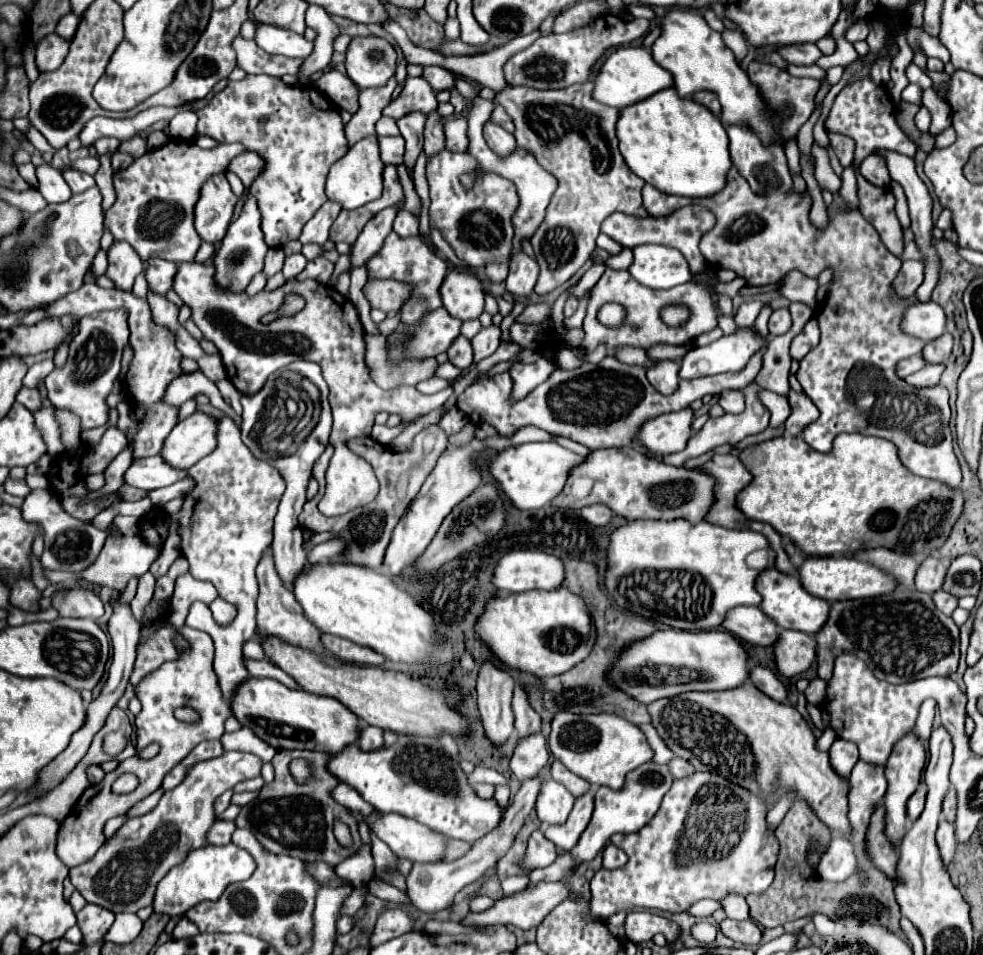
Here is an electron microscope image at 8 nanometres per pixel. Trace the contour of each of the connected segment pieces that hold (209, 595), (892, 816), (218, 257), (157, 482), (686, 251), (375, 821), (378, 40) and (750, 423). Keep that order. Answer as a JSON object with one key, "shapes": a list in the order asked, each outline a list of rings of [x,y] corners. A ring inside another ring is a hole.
{"shapes":[[[[190,573],[178,577],[174,597],[172,597],[174,609],[172,609],[172,615],[170,615],[170,623],[174,623],[176,627],[182,627],[184,621],[186,621],[188,609],[194,601],[204,601],[206,605],[210,605],[216,597],[218,597],[218,593],[216,593],[212,583],[194,579]]],[[[912,733],[902,737],[894,745],[894,749],[888,757],[888,763],[886,763],[886,769],[884,769],[884,775],[888,779],[888,789],[886,789],[886,797],[884,797],[884,811],[886,811],[884,813],[884,817],[886,817],[884,823],[886,823],[886,837],[892,843],[892,847],[898,847],[900,839],[906,833],[906,801],[914,795],[914,791],[920,783],[924,763],[926,763],[926,749],[924,749],[922,741],[916,739]]],[[[248,193],[240,217],[228,227],[228,233],[222,239],[222,245],[220,245],[220,249],[214,255],[216,283],[222,289],[230,289],[230,291],[236,291],[236,293],[244,291],[246,285],[250,283],[250,279],[258,271],[262,271],[266,251],[268,251],[268,245],[264,243],[264,235],[262,235],[262,229],[260,229],[260,211],[258,211],[256,199]]],[[[160,455],[134,459],[130,469],[126,471],[126,483],[144,491],[160,489],[172,485],[186,477],[186,471],[176,471],[176,467],[168,467]]],[[[688,205],[688,207],[674,211],[668,217],[632,217],[632,215],[624,215],[624,213],[614,213],[602,223],[602,233],[612,237],[614,241],[618,241],[622,247],[638,247],[638,245],[646,245],[646,243],[674,247],[686,257],[692,273],[702,273],[710,267],[708,267],[708,263],[704,263],[704,257],[700,255],[698,241],[712,225],[714,225],[712,211],[708,211],[706,207],[700,207],[700,205]]],[[[350,809],[350,815],[356,819],[356,823],[364,821],[370,827],[370,831],[378,839],[382,839],[396,855],[402,855],[406,859],[420,861],[420,863],[440,863],[440,861],[444,861],[448,837],[444,837],[442,833],[432,831],[426,825],[420,825],[418,821],[412,821],[412,819],[402,817],[398,813],[382,813],[382,811],[376,811],[376,809],[368,817],[364,817],[364,815],[360,815],[358,811],[352,811],[352,809]]],[[[354,37],[346,51],[346,73],[360,89],[382,87],[396,73],[396,51],[382,37]]],[[[752,381],[750,387],[744,387],[742,393],[744,393],[744,403],[746,403],[746,407],[744,407],[742,413],[738,413],[738,415],[722,415],[722,417],[718,417],[718,419],[708,419],[708,421],[704,423],[704,427],[702,427],[698,433],[691,435],[690,439],[688,439],[686,449],[680,451],[680,453],[674,453],[674,455],[664,457],[664,463],[681,467],[686,459],[698,457],[698,455],[702,455],[706,453],[706,451],[718,447],[718,445],[724,445],[724,443],[736,445],[736,443],[740,443],[740,441],[742,441],[744,437],[748,437],[748,435],[758,435],[758,433],[762,433],[762,431],[768,427],[770,411],[762,405],[762,401],[760,401],[760,397],[758,397],[760,391],[762,391],[762,387],[760,387],[756,381]]]]}

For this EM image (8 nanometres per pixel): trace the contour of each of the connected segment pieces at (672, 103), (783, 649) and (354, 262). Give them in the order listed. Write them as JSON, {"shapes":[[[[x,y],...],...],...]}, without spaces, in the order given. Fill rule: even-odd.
{"shapes":[[[[674,87],[620,109],[616,133],[628,167],[668,195],[710,197],[726,183],[726,173],[732,165],[726,129],[708,107],[678,97]]],[[[780,631],[774,643],[774,661],[784,677],[804,673],[816,661],[816,641],[802,631]]],[[[384,209],[374,219],[370,219],[366,223],[364,231],[360,233],[360,237],[356,239],[356,243],[352,247],[352,253],[350,253],[350,269],[360,267],[360,265],[366,265],[366,261],[380,251],[384,239],[392,231],[394,217],[396,217],[396,211],[394,209]]]]}

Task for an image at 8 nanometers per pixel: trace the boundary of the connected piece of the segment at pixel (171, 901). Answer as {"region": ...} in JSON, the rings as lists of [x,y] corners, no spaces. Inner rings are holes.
{"region":[[[234,843],[228,845],[208,845],[200,847],[200,851],[192,851],[180,867],[174,867],[160,883],[156,889],[154,897],[154,911],[156,913],[166,913],[166,915],[184,915],[190,907],[194,907],[200,901],[216,901],[224,893],[224,889],[232,883],[244,881],[254,873],[254,859],[248,855],[248,851],[236,847]]]}

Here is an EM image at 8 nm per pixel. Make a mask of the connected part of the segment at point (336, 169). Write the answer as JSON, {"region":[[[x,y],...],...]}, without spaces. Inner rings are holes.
{"region":[[[378,135],[364,137],[358,143],[354,143],[348,149],[348,153],[330,167],[328,181],[326,181],[326,195],[328,199],[342,203],[344,209],[362,207],[382,195],[382,171],[384,171],[384,163],[378,151]]]}

